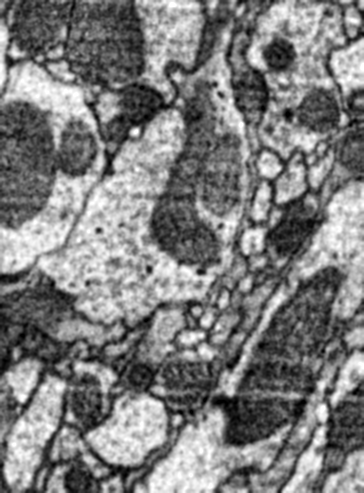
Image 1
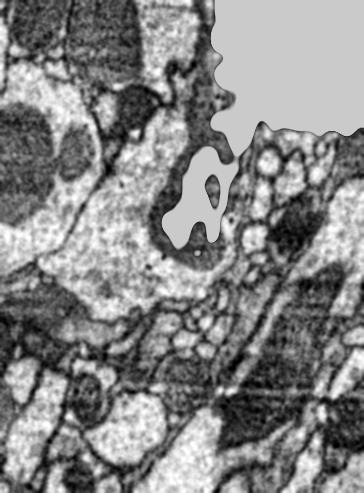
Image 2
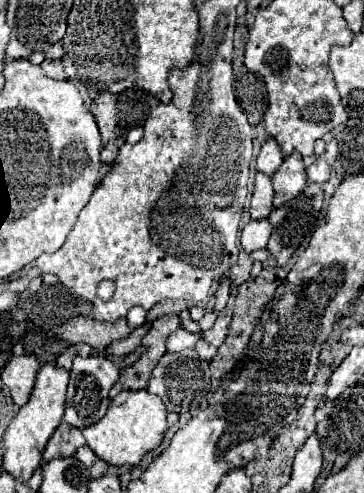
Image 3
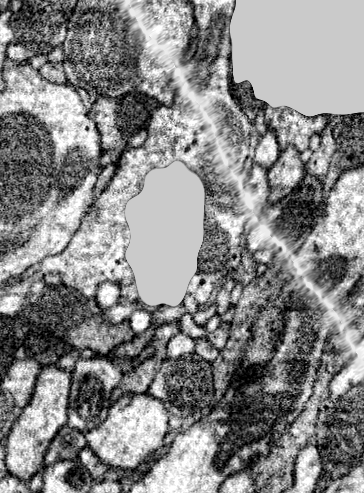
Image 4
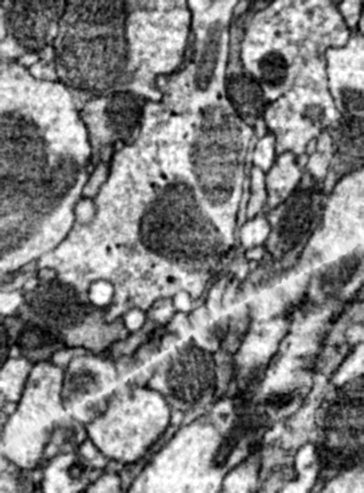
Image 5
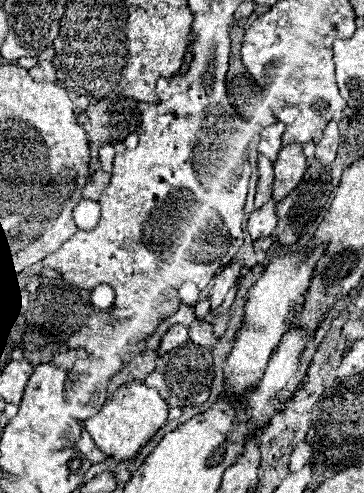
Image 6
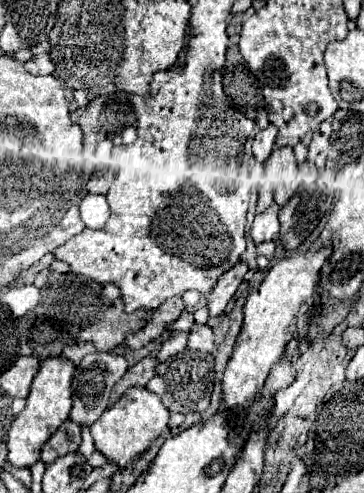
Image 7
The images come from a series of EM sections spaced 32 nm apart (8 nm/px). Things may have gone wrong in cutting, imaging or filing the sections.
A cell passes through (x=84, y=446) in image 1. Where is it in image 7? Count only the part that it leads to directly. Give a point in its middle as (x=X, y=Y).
(x=67, y=441)

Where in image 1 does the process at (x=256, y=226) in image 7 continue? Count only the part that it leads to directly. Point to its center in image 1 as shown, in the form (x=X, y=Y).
(x=253, y=242)

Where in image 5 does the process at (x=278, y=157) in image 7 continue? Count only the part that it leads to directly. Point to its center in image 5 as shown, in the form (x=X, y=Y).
(x=285, y=176)

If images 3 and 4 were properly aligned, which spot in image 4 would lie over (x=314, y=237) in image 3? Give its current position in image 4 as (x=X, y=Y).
(x=311, y=233)

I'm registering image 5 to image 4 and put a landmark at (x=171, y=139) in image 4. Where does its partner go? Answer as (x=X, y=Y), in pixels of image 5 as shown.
(x=163, y=137)

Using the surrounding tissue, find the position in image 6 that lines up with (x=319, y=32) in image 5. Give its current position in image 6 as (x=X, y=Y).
(x=326, y=24)

